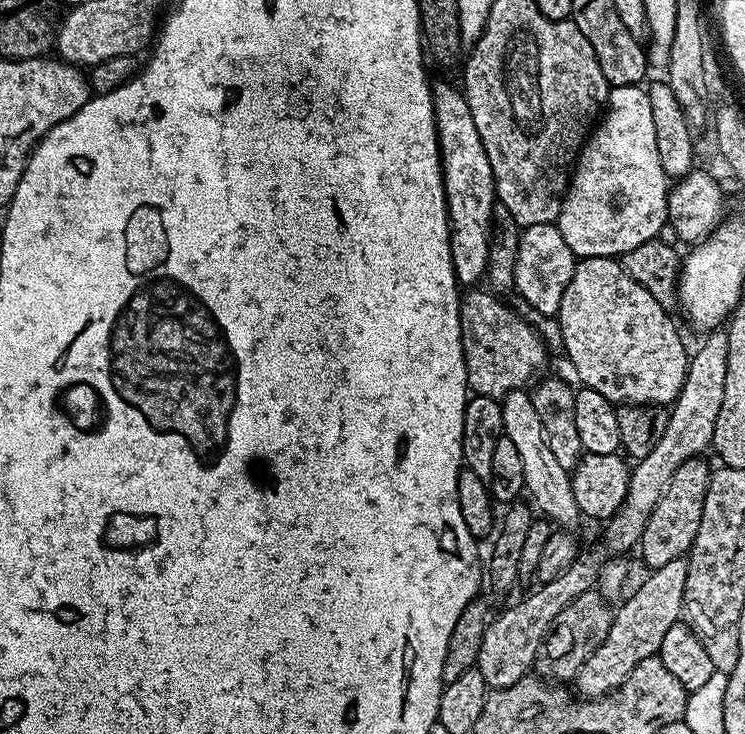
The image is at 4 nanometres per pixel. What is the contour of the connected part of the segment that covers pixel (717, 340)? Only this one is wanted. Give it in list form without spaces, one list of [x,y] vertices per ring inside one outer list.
[[[715,329],[707,333],[704,342],[700,348],[689,357],[686,378],[683,380],[682,390],[676,401],[673,401],[669,409],[668,420],[665,433],[662,434],[661,441],[646,456],[646,458],[637,461],[631,472],[629,473],[626,498],[623,500],[622,506],[616,512],[611,520],[605,523],[604,534],[606,538],[606,548],[610,552],[626,552],[632,551],[639,545],[642,532],[645,529],[646,522],[649,520],[650,514],[653,513],[654,506],[658,504],[666,486],[670,482],[670,478],[674,476],[678,467],[686,461],[690,461],[704,454],[704,450],[708,450],[712,445],[714,436],[715,423],[718,420],[718,413],[722,410],[723,395],[726,388],[726,366],[729,360],[729,338],[727,331],[723,329]]]

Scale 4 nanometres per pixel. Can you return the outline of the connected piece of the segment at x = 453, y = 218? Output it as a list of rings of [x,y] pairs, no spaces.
[[[432,84],[432,105],[436,119],[436,137],[440,143],[440,166],[444,170],[444,197],[448,207],[448,227],[450,228],[450,258],[454,266],[456,283],[460,286],[476,286],[486,276],[486,262],[490,258],[490,238],[492,237],[492,211],[496,209],[496,183],[494,170],[490,170],[490,158],[486,158],[486,146],[478,138],[478,126],[474,126],[474,114],[466,102],[463,91],[450,84]]]

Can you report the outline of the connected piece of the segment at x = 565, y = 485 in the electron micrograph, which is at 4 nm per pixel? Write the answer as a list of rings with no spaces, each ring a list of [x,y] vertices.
[[[524,390],[507,392],[502,397],[500,409],[502,410],[504,435],[510,438],[510,442],[514,442],[518,455],[522,458],[522,470],[526,474],[524,487],[527,495],[532,495],[531,503],[535,511],[556,526],[572,526],[568,524],[581,523],[582,517],[578,510],[578,502],[574,502],[574,490],[569,469],[558,466],[558,461],[554,459],[550,446],[546,446],[546,434],[542,430],[538,410],[534,410],[531,395]]]

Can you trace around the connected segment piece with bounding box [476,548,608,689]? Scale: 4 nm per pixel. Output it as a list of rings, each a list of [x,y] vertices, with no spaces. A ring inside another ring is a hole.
[[[594,548],[582,558],[575,557],[571,566],[558,578],[539,585],[538,590],[528,598],[512,605],[498,616],[496,614],[489,621],[476,667],[491,689],[505,689],[506,686],[512,686],[522,677],[529,675],[536,663],[537,652],[548,627],[566,606],[599,583],[603,567],[608,560],[607,554],[604,548]]]

